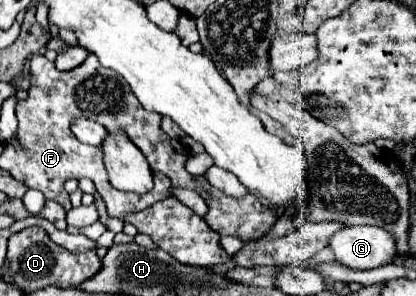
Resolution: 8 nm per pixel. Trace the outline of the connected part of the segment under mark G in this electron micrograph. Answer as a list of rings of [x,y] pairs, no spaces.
[[[343,227],[331,237],[329,247],[335,253],[335,261],[349,269],[375,269],[391,263],[395,253],[393,235],[381,227]]]

